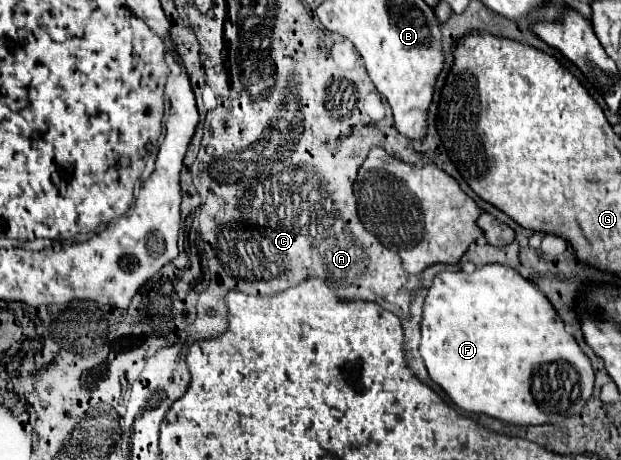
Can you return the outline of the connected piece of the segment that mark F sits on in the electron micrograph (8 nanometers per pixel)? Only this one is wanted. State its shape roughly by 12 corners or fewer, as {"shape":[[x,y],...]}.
{"shape":[[507,265],[439,273],[421,357],[519,425],[583,409],[593,369]]}

